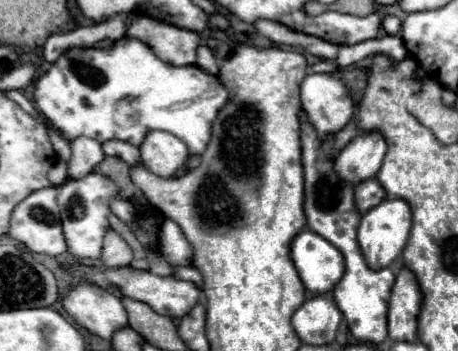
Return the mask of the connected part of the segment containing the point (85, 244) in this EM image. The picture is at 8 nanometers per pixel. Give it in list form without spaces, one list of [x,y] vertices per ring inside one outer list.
[[[90,173],[86,179],[78,181],[68,181],[62,185],[60,195],[58,195],[58,205],[60,205],[60,219],[68,243],[68,251],[80,259],[98,259],[102,253],[102,241],[106,231],[110,229],[108,215],[110,211],[110,199],[112,197],[122,197],[118,185],[100,173]]]

